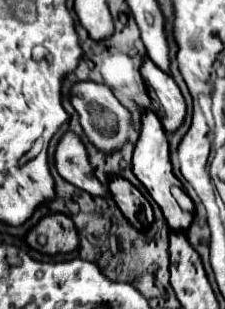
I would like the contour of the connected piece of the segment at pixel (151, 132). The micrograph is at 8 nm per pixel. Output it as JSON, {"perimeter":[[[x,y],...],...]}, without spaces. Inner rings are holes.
{"perimeter":[[[145,111],[145,115],[141,115],[141,131],[139,131],[139,139],[135,143],[135,151],[133,151],[133,173],[135,177],[145,185],[145,189],[149,191],[149,195],[155,199],[155,203],[161,207],[167,223],[171,229],[175,231],[187,231],[193,215],[183,211],[179,207],[179,203],[175,201],[175,197],[171,195],[171,187],[181,187],[181,181],[173,175],[171,171],[171,161],[169,161],[169,143],[167,143],[167,135],[161,127],[161,121],[157,119],[155,111]]]}

